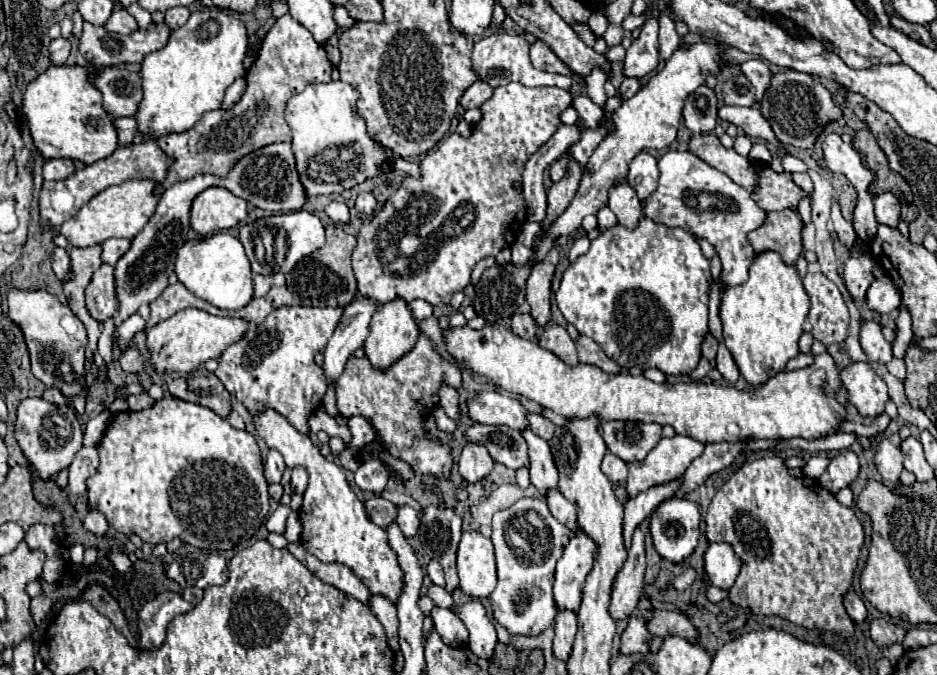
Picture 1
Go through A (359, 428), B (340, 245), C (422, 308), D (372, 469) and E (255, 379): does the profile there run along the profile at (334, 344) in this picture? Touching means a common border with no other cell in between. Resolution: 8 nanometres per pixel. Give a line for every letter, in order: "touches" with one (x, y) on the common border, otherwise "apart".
A: apart
B: touches (350, 301)
C: apart
D: apart
E: touches (334, 329)

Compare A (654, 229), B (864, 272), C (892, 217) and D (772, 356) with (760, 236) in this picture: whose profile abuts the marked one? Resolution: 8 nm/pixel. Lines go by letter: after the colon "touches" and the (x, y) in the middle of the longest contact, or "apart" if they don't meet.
A: apart
B: apart
C: apart
D: touches (779, 255)

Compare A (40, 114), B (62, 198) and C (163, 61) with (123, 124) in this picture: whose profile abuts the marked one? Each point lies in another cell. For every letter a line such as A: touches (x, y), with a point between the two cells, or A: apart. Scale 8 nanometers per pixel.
A: touches (115, 132)
B: touches (135, 143)
C: touches (138, 129)

